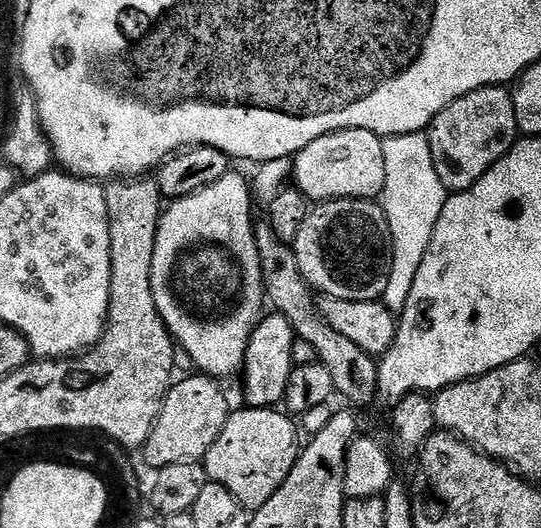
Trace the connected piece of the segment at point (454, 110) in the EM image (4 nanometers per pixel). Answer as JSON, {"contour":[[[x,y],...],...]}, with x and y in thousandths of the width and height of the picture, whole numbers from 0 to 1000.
{"contour":[[[906,161],[867,172],[867,180],[852,180],[852,188],[830,195],[830,203],[815,208],[793,239],[800,301],[821,360],[865,358],[882,347],[911,309],[941,288],[959,258],[948,188],[935,167]]]}

